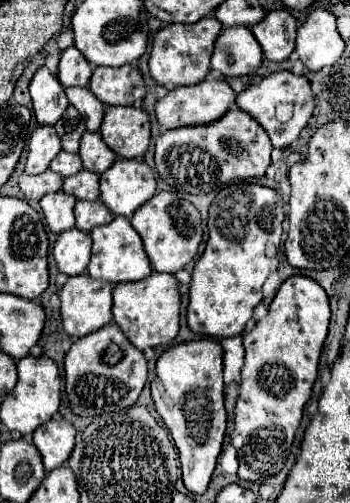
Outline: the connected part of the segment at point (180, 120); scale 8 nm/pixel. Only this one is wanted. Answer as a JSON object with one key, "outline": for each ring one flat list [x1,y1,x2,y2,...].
{"outline":[[203,80,201,84,195,84,195,86,181,86,181,88,171,90,165,98,161,98,155,104,155,112,157,112,157,120,159,120,161,128,173,130,173,128,181,128,181,126,211,124,211,122,219,120,221,116,225,116,227,110,231,108,231,104,235,104,235,92,231,90,231,86,225,80,217,80,217,82]]}

